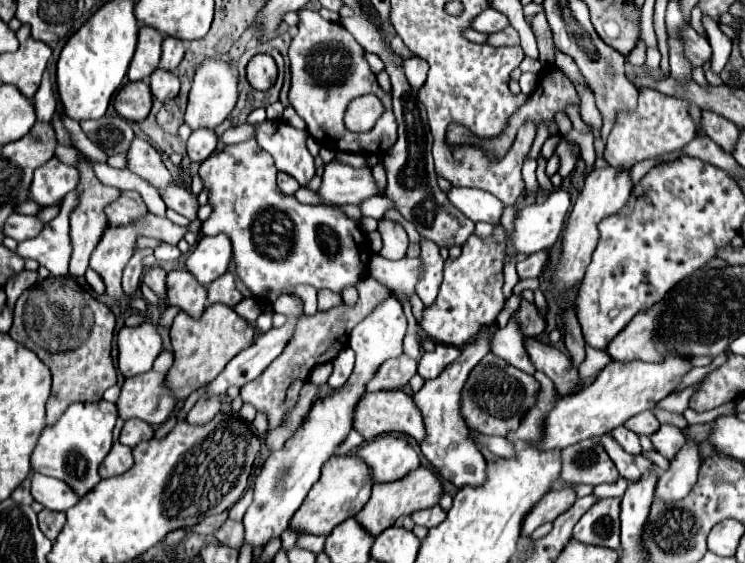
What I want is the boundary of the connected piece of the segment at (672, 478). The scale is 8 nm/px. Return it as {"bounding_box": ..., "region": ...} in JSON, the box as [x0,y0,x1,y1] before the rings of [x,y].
{"bounding_box":[655,440,701,500],"region":[[[689,440],[683,446],[683,450],[679,450],[679,454],[671,460],[669,468],[659,476],[655,496],[661,500],[685,498],[697,482],[699,466],[701,466],[699,444]]]}

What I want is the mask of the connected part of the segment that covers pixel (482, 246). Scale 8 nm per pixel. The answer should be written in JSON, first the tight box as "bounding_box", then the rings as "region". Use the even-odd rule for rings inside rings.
{"bounding_box":[419,236,505,346],"region":[[[469,236],[463,244],[463,252],[459,258],[447,258],[443,268],[443,282],[435,302],[423,308],[419,326],[425,330],[429,338],[435,342],[465,346],[481,328],[497,318],[503,308],[503,264],[505,250],[503,246],[495,246],[495,242],[483,242],[483,238]]]}

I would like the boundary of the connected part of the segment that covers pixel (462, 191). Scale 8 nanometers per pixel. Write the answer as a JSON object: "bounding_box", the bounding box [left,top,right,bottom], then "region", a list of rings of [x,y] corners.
{"bounding_box":[447,188,505,224],"region":[[[451,188],[447,196],[451,204],[473,222],[499,224],[499,218],[505,208],[499,198],[477,188]]]}

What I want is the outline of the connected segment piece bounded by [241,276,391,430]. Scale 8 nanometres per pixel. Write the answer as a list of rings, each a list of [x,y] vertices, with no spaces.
[[[367,276],[367,278],[363,278],[363,282],[359,282],[357,292],[359,292],[359,298],[357,298],[355,306],[347,306],[345,302],[341,302],[341,306],[337,306],[337,308],[301,318],[295,328],[295,334],[293,334],[291,342],[285,346],[285,350],[267,366],[267,370],[263,370],[263,374],[259,378],[255,378],[253,382],[249,382],[247,386],[241,388],[243,402],[249,402],[259,412],[269,414],[269,430],[277,428],[281,424],[283,416],[295,406],[299,390],[307,382],[309,372],[317,364],[331,362],[343,350],[343,346],[347,346],[349,334],[355,328],[355,324],[361,322],[367,314],[371,314],[371,310],[383,300],[383,296],[391,296],[391,290],[387,290],[387,286],[375,282],[375,278],[371,278],[371,276]]]

